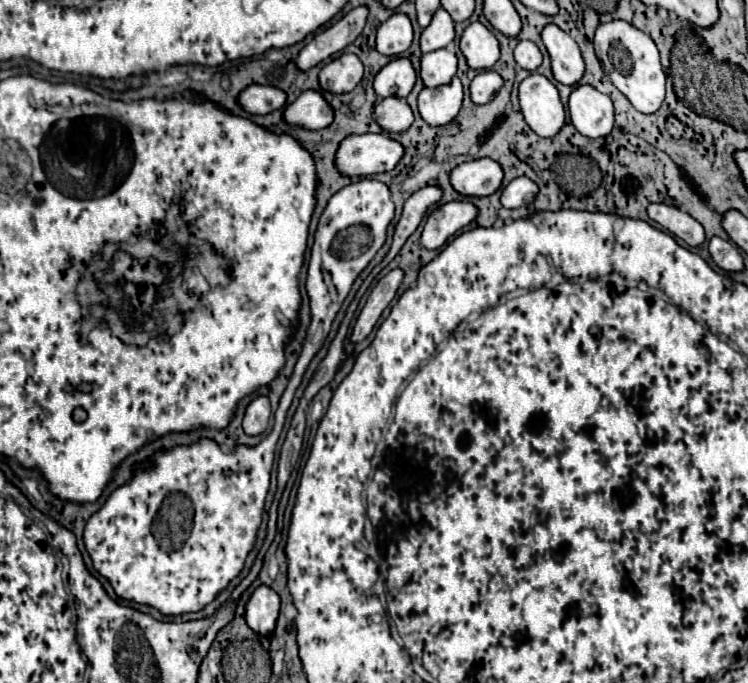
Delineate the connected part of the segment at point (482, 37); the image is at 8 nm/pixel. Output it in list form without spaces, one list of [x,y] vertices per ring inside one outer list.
[[[471,22],[465,28],[459,48],[473,70],[487,70],[499,60],[499,42],[481,22]]]

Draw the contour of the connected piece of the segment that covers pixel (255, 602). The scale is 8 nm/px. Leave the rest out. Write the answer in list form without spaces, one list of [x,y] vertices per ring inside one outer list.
[[[259,586],[247,606],[245,606],[245,620],[249,628],[253,628],[261,636],[269,636],[275,630],[279,616],[279,596],[269,586]]]

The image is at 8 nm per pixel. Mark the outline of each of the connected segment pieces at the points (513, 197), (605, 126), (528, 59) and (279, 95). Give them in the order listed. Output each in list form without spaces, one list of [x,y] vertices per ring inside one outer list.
[[[525,176],[515,178],[501,194],[501,204],[505,208],[519,208],[519,206],[527,206],[533,202],[537,194],[537,184]]]
[[[589,84],[573,86],[567,108],[571,124],[587,138],[607,136],[613,128],[615,114],[611,98]]]
[[[519,40],[517,48],[515,48],[515,62],[523,70],[529,70],[529,72],[537,70],[539,64],[541,64],[541,60],[543,60],[543,56],[541,56],[541,52],[539,52],[539,48],[537,48],[535,42],[531,42],[531,40]]]
[[[251,84],[243,92],[239,92],[237,102],[243,106],[245,112],[255,114],[255,116],[263,116],[263,114],[269,114],[273,110],[283,108],[285,92],[281,92],[279,88],[273,88],[273,86]]]

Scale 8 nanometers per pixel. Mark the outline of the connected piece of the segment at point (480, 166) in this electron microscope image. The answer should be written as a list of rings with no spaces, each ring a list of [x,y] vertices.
[[[479,158],[455,166],[449,180],[463,196],[491,196],[501,186],[503,170],[495,160]]]

